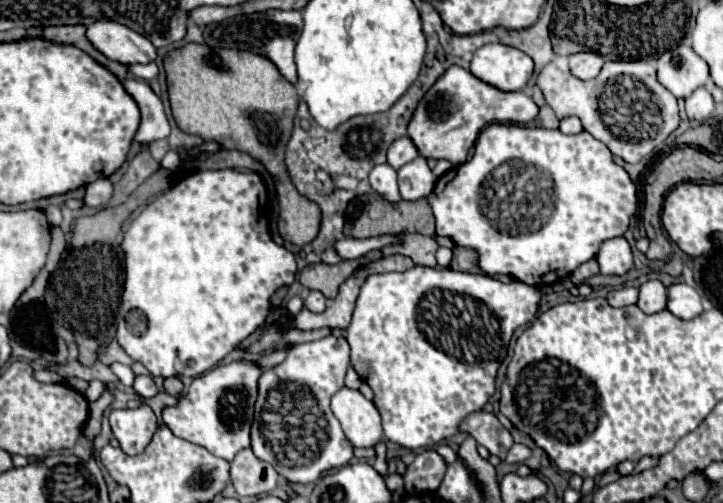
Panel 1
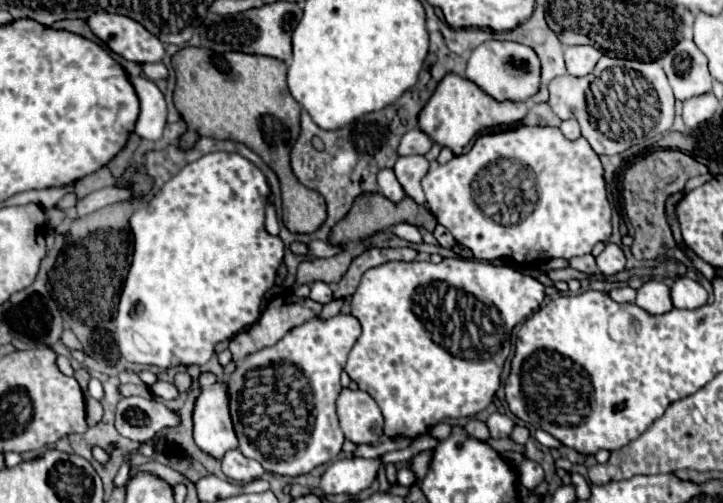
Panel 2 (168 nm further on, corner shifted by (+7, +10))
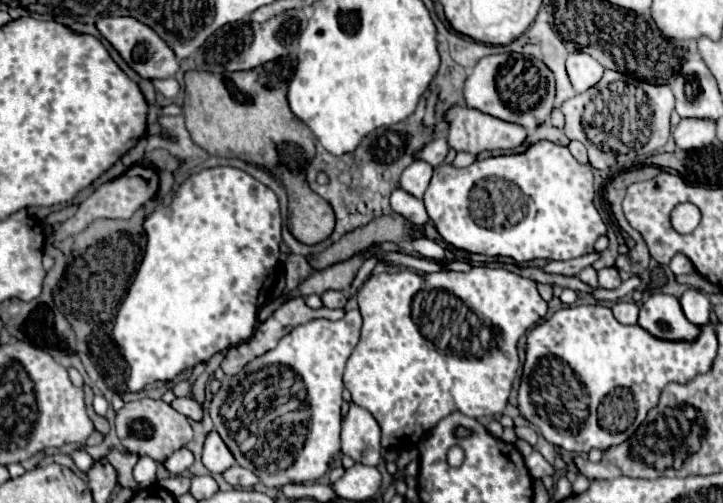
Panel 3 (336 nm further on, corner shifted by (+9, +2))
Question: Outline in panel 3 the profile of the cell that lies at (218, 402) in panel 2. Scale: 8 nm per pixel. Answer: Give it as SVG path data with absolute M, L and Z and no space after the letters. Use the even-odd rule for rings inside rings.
M210 432L206 438L202 462L212 474L222 474L224 470L228 470L230 466L236 464L234 456L230 454L230 450L226 448L226 444L222 442L222 438L216 432Z

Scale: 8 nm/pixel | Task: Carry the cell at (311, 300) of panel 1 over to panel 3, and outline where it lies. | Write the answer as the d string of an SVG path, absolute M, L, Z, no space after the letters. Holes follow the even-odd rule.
M328 290L322 294L322 302L326 308L344 308L348 298L342 294L342 292L336 292L336 290Z

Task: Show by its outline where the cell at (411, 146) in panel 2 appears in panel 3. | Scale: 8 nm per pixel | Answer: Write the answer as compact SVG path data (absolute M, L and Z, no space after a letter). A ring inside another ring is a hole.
M436 138L430 144L426 144L416 156L420 160L426 160L432 166L440 166L444 162L444 158L448 156L448 150L450 150L450 146L448 146L446 138Z

